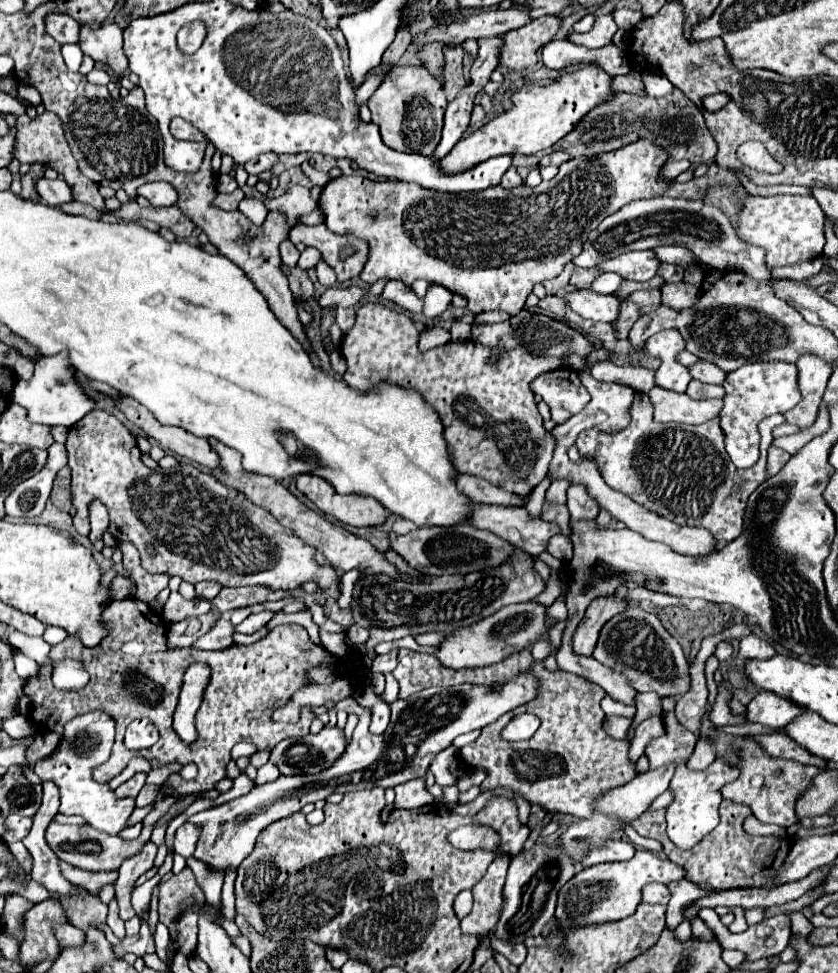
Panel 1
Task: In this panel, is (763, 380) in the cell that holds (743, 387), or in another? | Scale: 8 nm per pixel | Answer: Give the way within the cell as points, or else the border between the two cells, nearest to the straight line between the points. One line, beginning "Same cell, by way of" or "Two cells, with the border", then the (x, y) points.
Same cell, by way of (752, 381)

